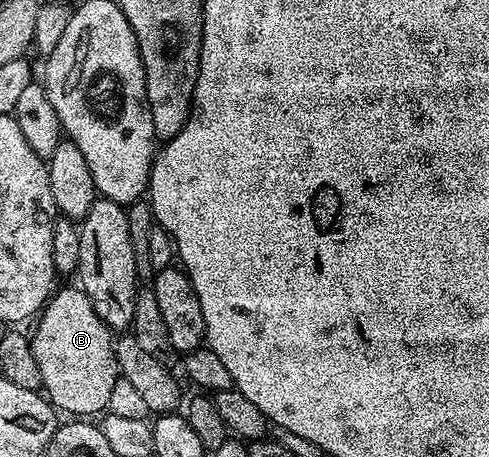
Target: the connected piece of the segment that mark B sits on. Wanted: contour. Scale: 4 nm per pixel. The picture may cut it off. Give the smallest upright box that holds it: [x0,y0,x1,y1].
[32,287,120,418]

